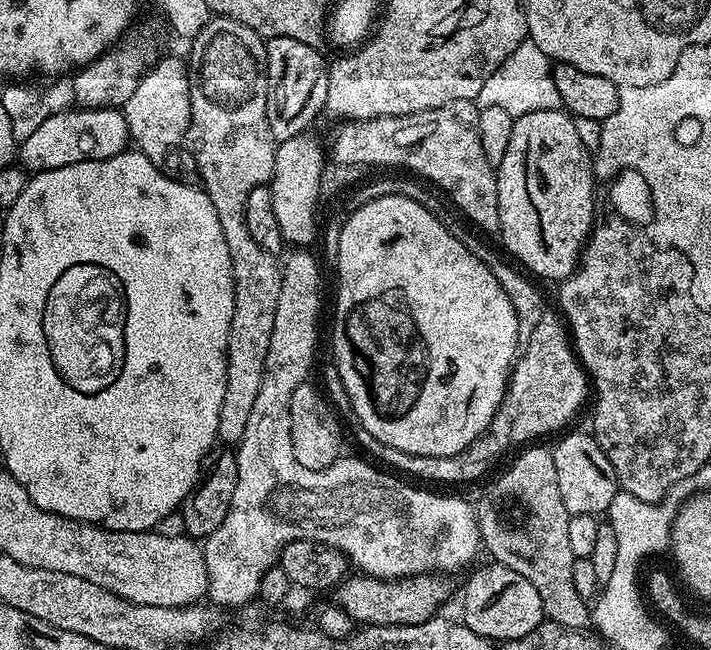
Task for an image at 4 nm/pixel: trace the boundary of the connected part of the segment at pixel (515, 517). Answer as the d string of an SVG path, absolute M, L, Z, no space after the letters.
M534 447L521 451L525 452L489 486L488 493L480 500L480 508L478 504L475 509L482 548L492 555L489 557L495 563L522 574L538 590L547 619L567 628L584 630L590 624L590 604L574 588L567 529L569 515L558 491L558 470L554 470L554 458L547 447Z

